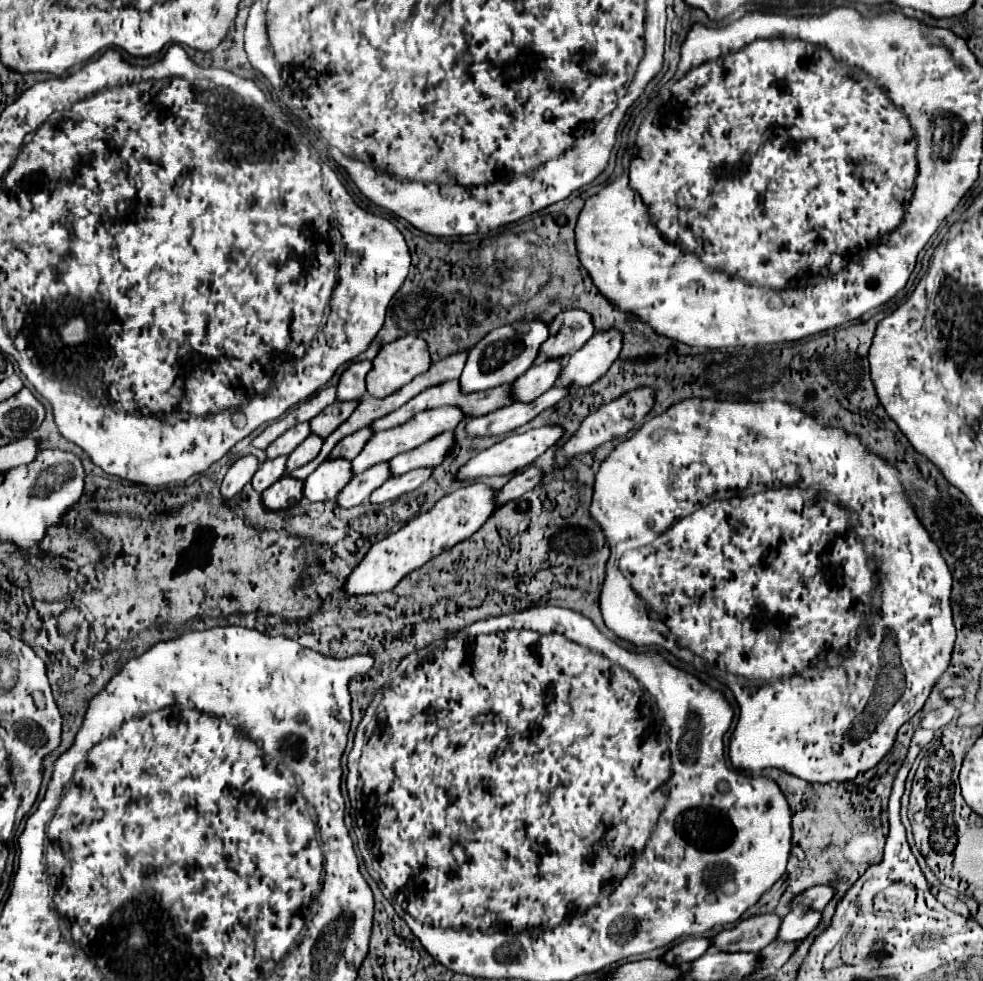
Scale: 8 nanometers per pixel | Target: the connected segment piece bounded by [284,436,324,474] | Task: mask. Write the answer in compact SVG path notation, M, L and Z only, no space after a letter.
M308 436L308 440L304 440L304 444L300 444L296 448L296 452L292 452L292 456L288 456L284 474L290 474L294 468L300 468L300 466L308 464L308 460L312 460L320 452L322 442L324 440L320 436Z

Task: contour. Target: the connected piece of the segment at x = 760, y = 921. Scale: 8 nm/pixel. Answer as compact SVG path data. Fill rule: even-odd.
M774 914L754 916L738 922L730 930L722 930L712 938L712 948L720 952L760 952L766 948L780 928L780 918Z

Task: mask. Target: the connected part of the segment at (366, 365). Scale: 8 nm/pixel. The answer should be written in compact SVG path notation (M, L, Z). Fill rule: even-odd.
M354 362L350 364L336 386L336 400L340 402L350 402L350 400L362 400L366 394L366 374L370 372L372 362Z

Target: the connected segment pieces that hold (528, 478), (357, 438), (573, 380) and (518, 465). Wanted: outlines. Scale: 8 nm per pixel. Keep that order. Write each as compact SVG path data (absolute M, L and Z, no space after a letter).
M534 466L526 468L524 472L514 474L504 488L500 488L500 490L494 492L494 504L496 504L496 508L504 506L510 500L516 500L522 494L526 494L528 490L532 490L540 482L540 478L542 478L542 472L538 468L534 468Z
M362 428L362 430L354 432L354 434L346 436L344 440L340 440L340 442L334 446L334 450L330 452L328 460L334 460L334 458L352 460L352 458L356 458L356 456L362 452L362 448L364 448L364 444L368 442L370 436L372 436L372 430L370 430L370 428Z
M600 332L594 334L584 348L574 352L568 360L568 364L560 372L560 386L566 388L584 388L594 384L600 376L606 374L606 370L612 366L612 362L618 358L622 350L620 332Z
M542 426L542 428L534 428L534 430L528 430L524 434L514 434L514 436L508 436L504 438L502 442L490 446L488 450L476 454L472 460L468 460L462 468L458 468L454 480L458 482L472 482L480 476L500 476L500 474L512 474L512 472L518 472L526 466L530 466L544 450L548 450L550 446L554 446L562 436L562 428L560 426Z

